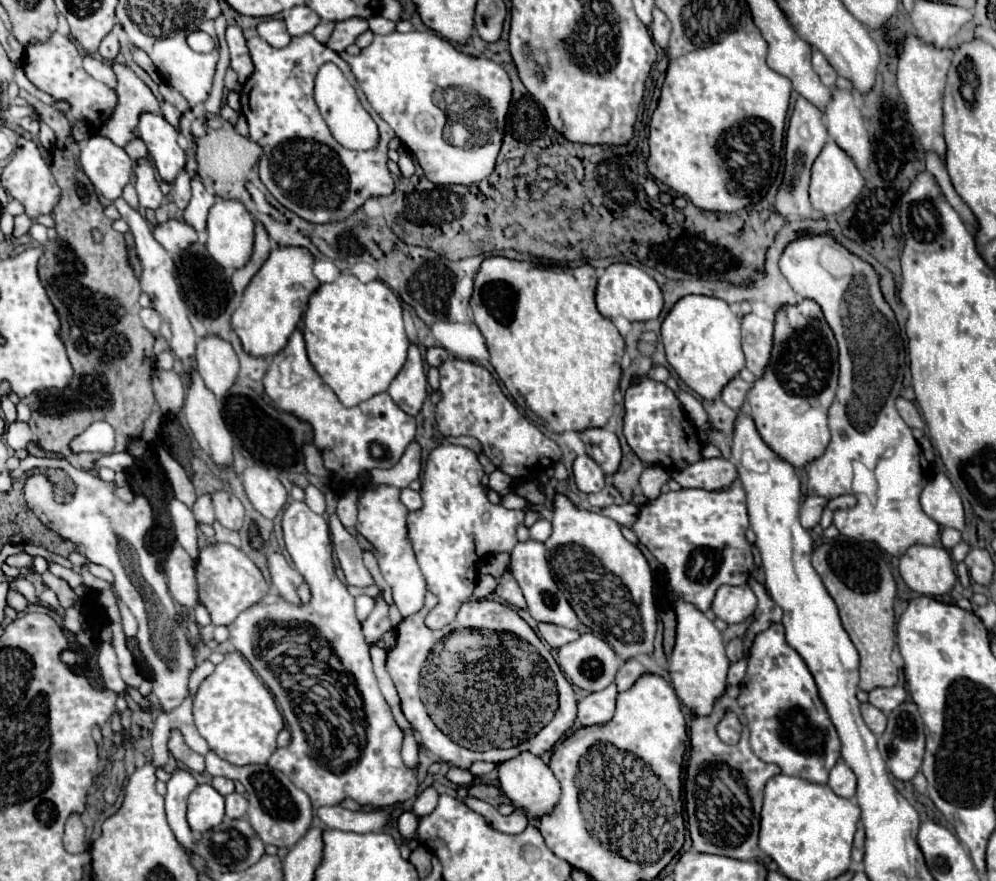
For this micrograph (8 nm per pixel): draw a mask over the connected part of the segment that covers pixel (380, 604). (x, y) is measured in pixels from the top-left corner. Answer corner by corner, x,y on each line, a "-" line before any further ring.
376,596
374,602
376,602
376,606
374,606
372,614
362,624
362,632
364,632
364,638
368,644
374,644
378,638
382,638
392,628
390,618
388,618
388,604
384,602
384,598

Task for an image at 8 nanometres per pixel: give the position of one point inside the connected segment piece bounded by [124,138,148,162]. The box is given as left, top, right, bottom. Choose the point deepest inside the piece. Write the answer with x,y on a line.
136,149

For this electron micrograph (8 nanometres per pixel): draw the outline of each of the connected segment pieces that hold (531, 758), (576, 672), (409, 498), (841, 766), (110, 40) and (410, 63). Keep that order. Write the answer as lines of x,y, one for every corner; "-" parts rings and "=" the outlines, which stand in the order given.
522,752
518,754
518,758
498,764
498,780
500,780
500,788
504,790
504,794
512,800
512,806
524,808
528,812
528,818
540,818
548,814
560,798
560,784
556,776
552,774
548,764
544,764
540,756
530,754
530,752
=
586,632
576,642
564,644
558,650
558,666
562,668
566,678
570,682
574,682
576,686
580,686
588,692
598,692
598,690
604,690
608,684
614,682
614,676
620,668
620,660
614,654
614,650
600,636
596,636
592,632
=
404,488
404,490
402,490
400,500
402,500
402,502
404,502
404,506
406,506
408,510
412,510
412,512
422,508
422,498
420,498
420,492
414,492
414,490
410,490
410,488
=
838,760
836,766
830,770
828,786
842,798
852,798
856,794
856,776
854,772
844,764
844,760
=
114,32
106,34
106,38
104,38
102,44
100,44
100,54
102,54
102,58
106,58
106,60
112,62
118,52
120,52
120,44
118,44
116,34
114,34
=
428,30
428,32
408,32
408,34
402,34
402,32
392,32
388,36
380,36
376,34
374,36
374,42
364,48
358,56
350,56
346,52
340,54
352,68
352,74
356,76
360,88
364,90
370,106
376,110
376,114
390,124
390,128
396,132
396,136
410,148
410,152
416,154
416,158
420,160
420,166
424,170
424,176
434,182
434,184
474,184
474,182
480,182
484,178
488,178
494,170
494,164
496,164
496,158
498,158
498,152
500,152
500,146
502,146
502,134
504,134
504,128
506,128
506,112
508,112
508,106
510,106
510,98
512,98
512,82
508,78
508,74
504,72
502,66
498,66
494,60
488,60
488,58
482,58
482,56
472,56
472,54
464,54
460,52
458,48
454,48
448,40
440,38
436,32

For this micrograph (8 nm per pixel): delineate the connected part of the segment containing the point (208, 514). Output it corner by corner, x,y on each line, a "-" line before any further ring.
210,494
198,496
198,500
192,506
192,512
194,512
194,516
196,516
198,522
212,524
214,522
214,508
212,508
212,502
210,502

